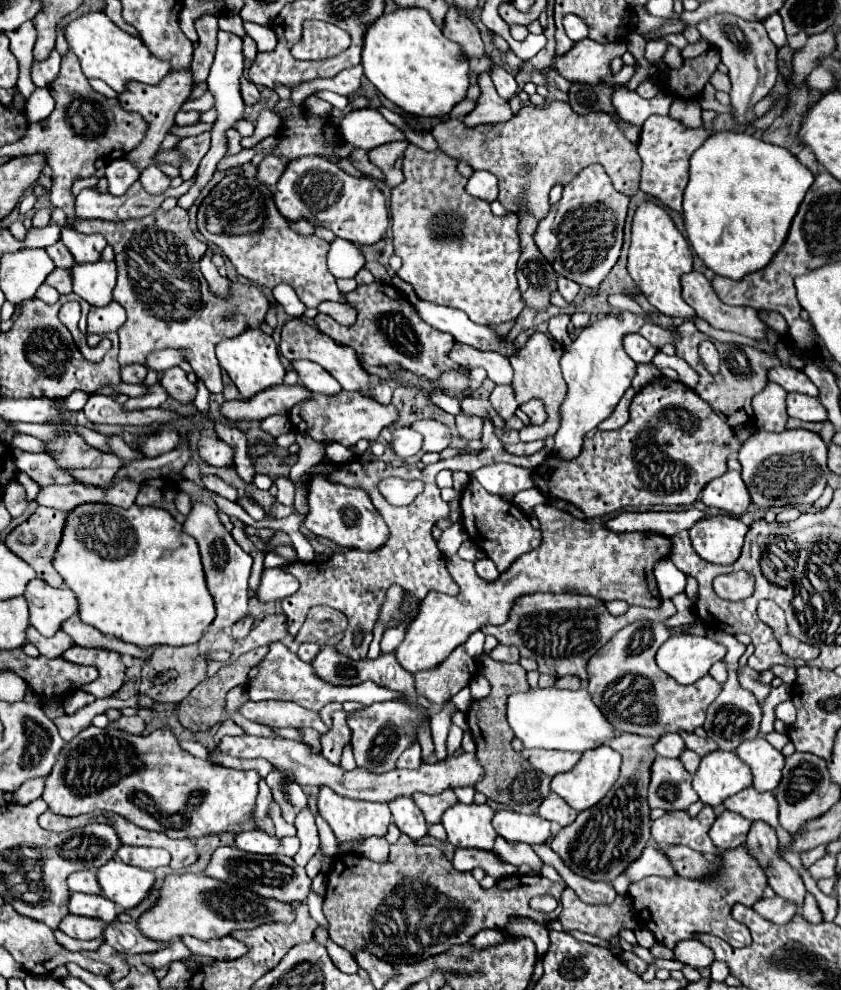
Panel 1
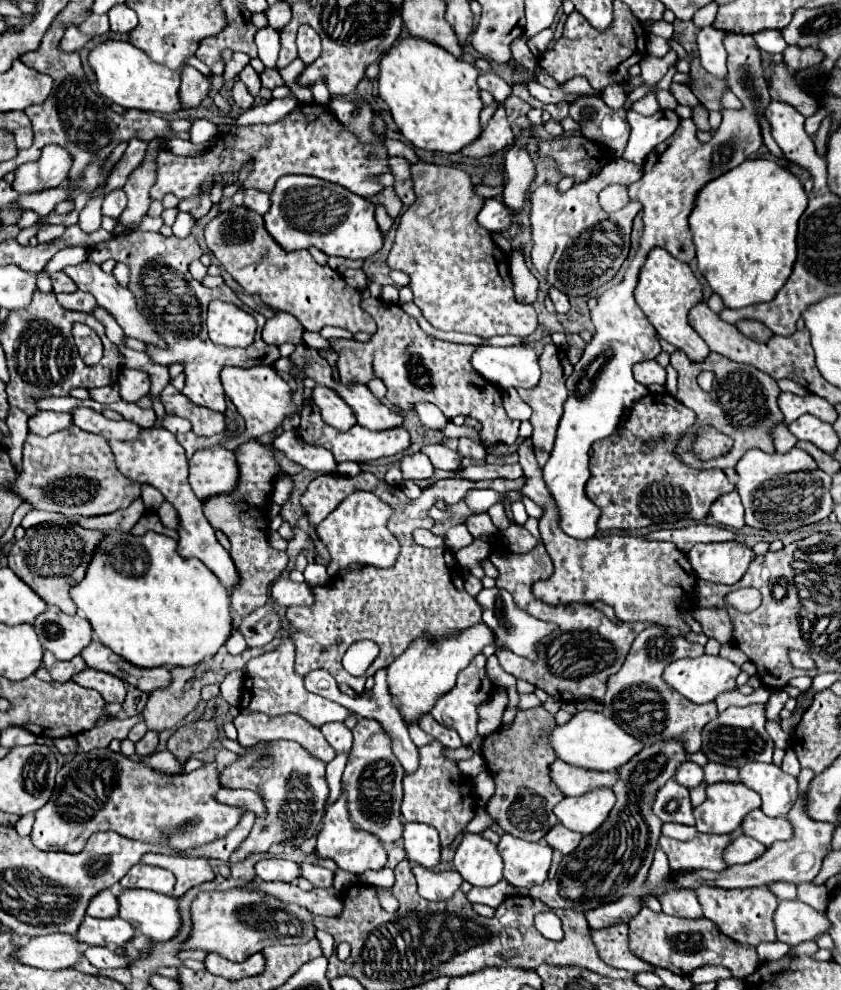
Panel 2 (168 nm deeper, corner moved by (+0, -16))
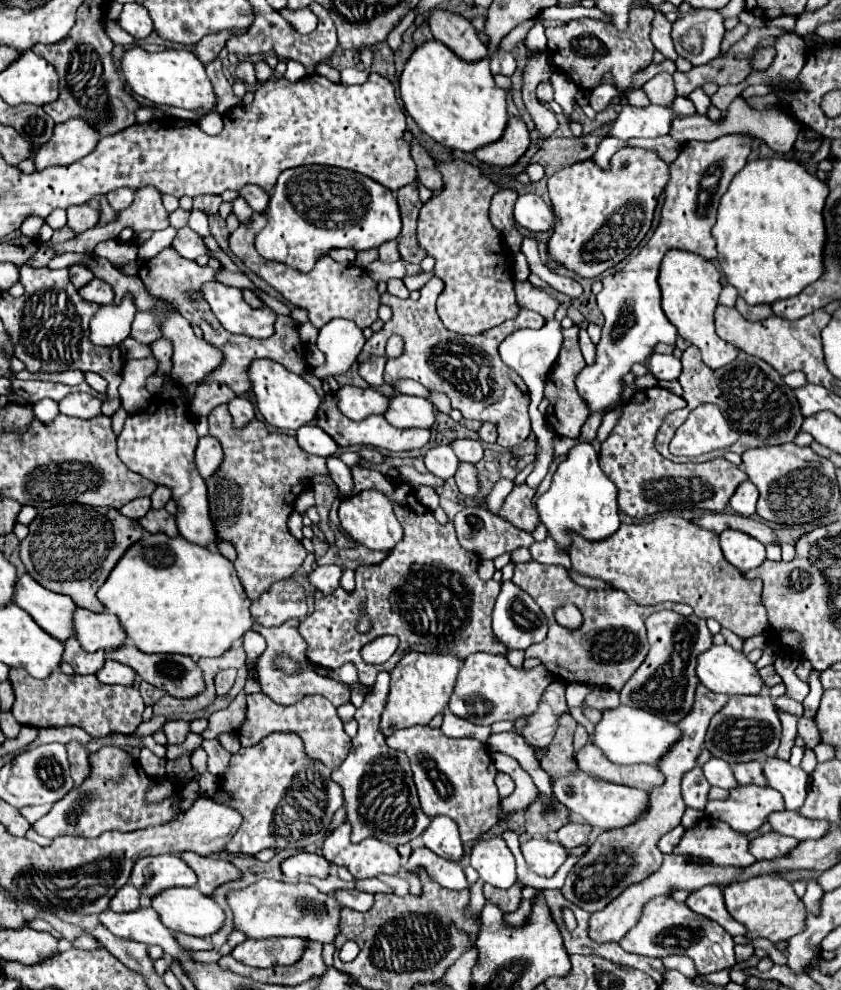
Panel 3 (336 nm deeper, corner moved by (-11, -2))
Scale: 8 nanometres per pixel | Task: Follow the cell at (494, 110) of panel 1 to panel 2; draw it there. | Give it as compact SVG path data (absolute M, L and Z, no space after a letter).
M498 104L494 116L484 126L484 130L480 132L480 136L474 142L470 142L468 146L464 146L462 148L462 154L474 156L474 158L488 156L488 154L494 154L494 152L502 150L508 144L514 144L514 134L512 134L510 122L506 118L504 106Z

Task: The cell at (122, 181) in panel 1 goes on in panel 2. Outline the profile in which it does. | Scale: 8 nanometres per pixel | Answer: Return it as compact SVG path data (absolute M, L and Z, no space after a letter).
M116 188L104 196L104 202L102 202L102 214L104 216L118 218L124 212L124 208L126 208L126 194L122 188Z

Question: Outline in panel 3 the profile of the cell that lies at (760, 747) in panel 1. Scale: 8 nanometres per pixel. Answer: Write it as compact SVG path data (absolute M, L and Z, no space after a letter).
M767 758L763 772L769 780L769 786L781 792L785 798L787 810L799 810L803 806L809 790L809 774L779 758Z

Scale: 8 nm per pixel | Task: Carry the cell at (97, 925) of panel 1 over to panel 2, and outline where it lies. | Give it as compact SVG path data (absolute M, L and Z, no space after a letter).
M64 932L32 938L26 946L20 948L20 960L24 960L24 964L48 970L74 966L82 956L84 952L80 950L80 942L76 940L76 936Z

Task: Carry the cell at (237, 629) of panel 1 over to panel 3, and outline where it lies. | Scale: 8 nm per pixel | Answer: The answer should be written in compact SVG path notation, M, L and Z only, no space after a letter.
M295 580L273 582L257 602L251 604L251 616L257 624L279 626L285 620L307 618L307 590Z

